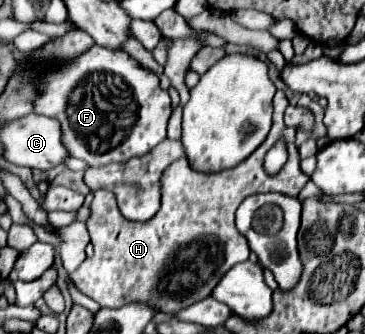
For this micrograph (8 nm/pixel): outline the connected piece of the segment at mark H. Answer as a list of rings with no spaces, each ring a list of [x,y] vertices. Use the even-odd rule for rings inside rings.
[[[275,96],[273,100],[273,126],[253,156],[245,160],[245,164],[239,164],[237,168],[229,168],[225,172],[217,172],[213,176],[205,176],[201,172],[193,172],[189,168],[189,162],[185,158],[175,160],[165,172],[163,172],[163,206],[159,208],[157,216],[147,222],[129,222],[125,216],[121,216],[117,208],[117,200],[113,192],[109,190],[95,190],[93,192],[93,202],[91,202],[91,216],[87,220],[87,230],[91,234],[91,244],[95,248],[93,258],[87,258],[73,274],[69,274],[73,286],[99,302],[103,308],[121,308],[131,302],[141,302],[157,312],[165,314],[177,314],[179,310],[189,308],[191,304],[205,300],[211,296],[213,288],[217,282],[233,268],[237,262],[245,262],[249,258],[249,244],[247,240],[237,232],[235,228],[235,210],[239,204],[253,194],[259,192],[279,192],[285,196],[297,196],[299,190],[309,182],[309,176],[305,176],[299,168],[299,152],[295,146],[295,128],[285,128],[283,126],[283,112],[287,108],[287,98],[285,96]],[[279,140],[287,140],[287,150],[289,150],[289,160],[283,166],[283,170],[277,176],[269,176],[263,170],[263,158],[267,150]]]

